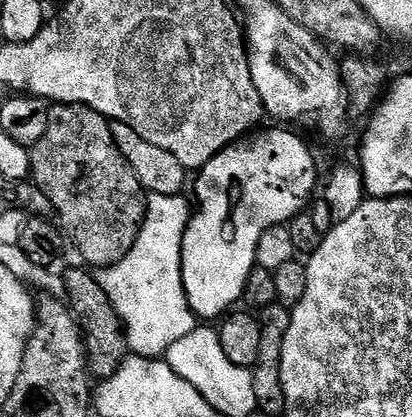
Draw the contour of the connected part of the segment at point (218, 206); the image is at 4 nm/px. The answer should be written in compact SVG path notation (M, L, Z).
M278 129L282 130L266 130L263 134L254 132L238 139L212 156L212 160L208 160L208 164L197 171L199 210L197 206L193 211L182 241L182 283L188 296L188 304L199 319L221 319L227 311L234 308L229 306L243 301L248 276L258 261L256 248L260 244L260 236L264 236L264 232L268 232L273 226L289 224L297 214L303 213L315 197L314 189L317 186L319 189L318 166L314 163L314 154L306 147L305 140L297 138L290 131L293 129Z

